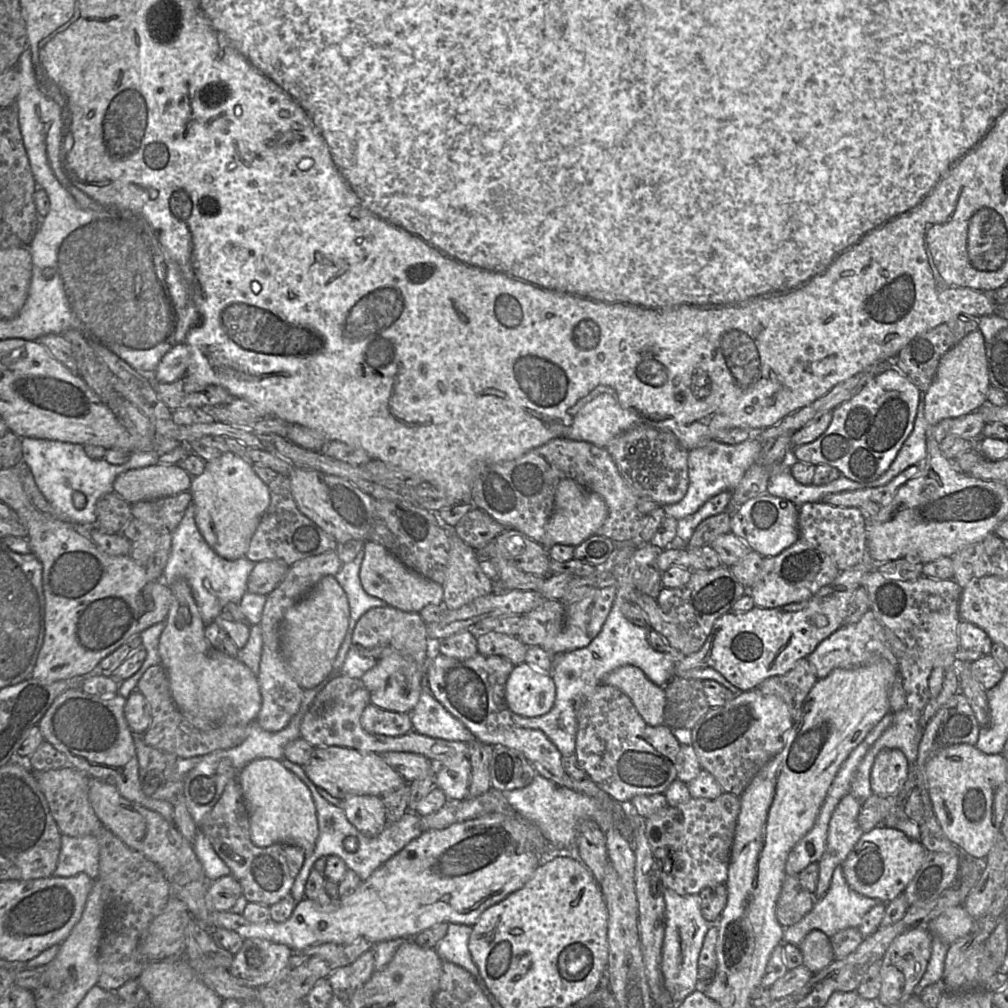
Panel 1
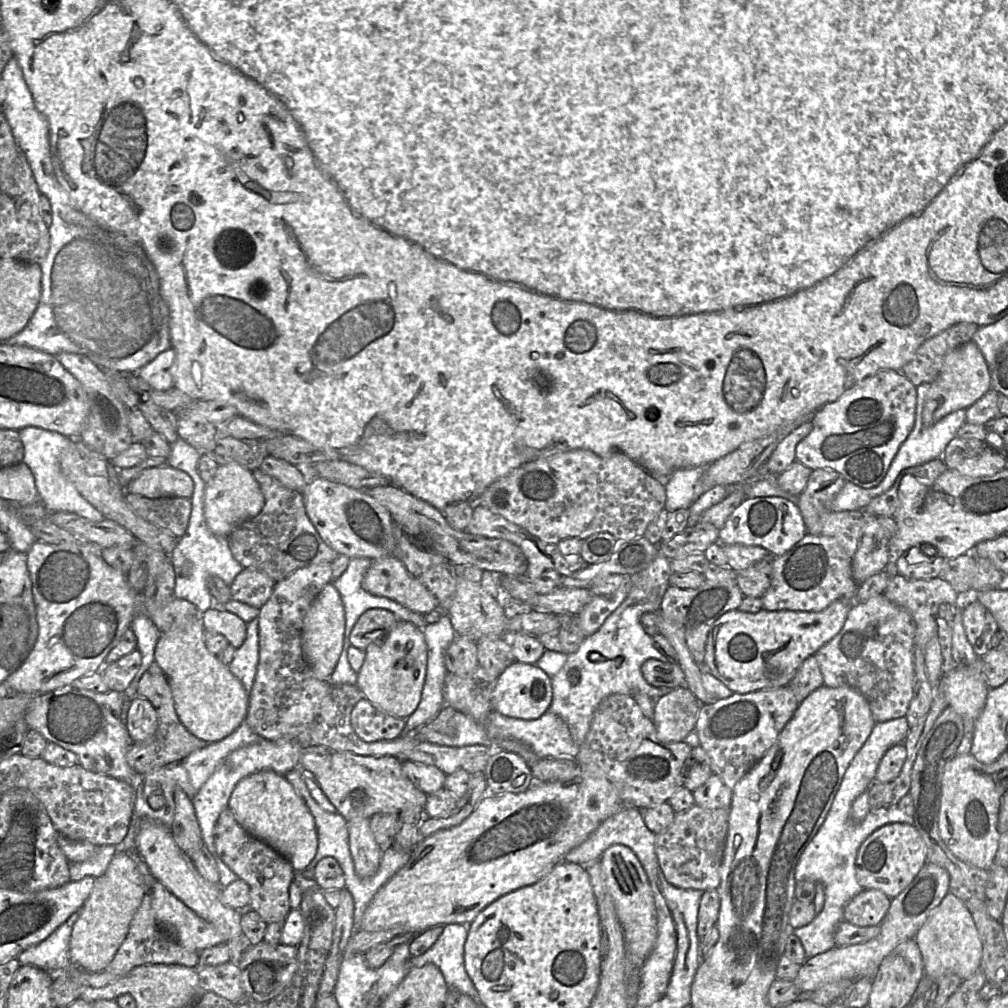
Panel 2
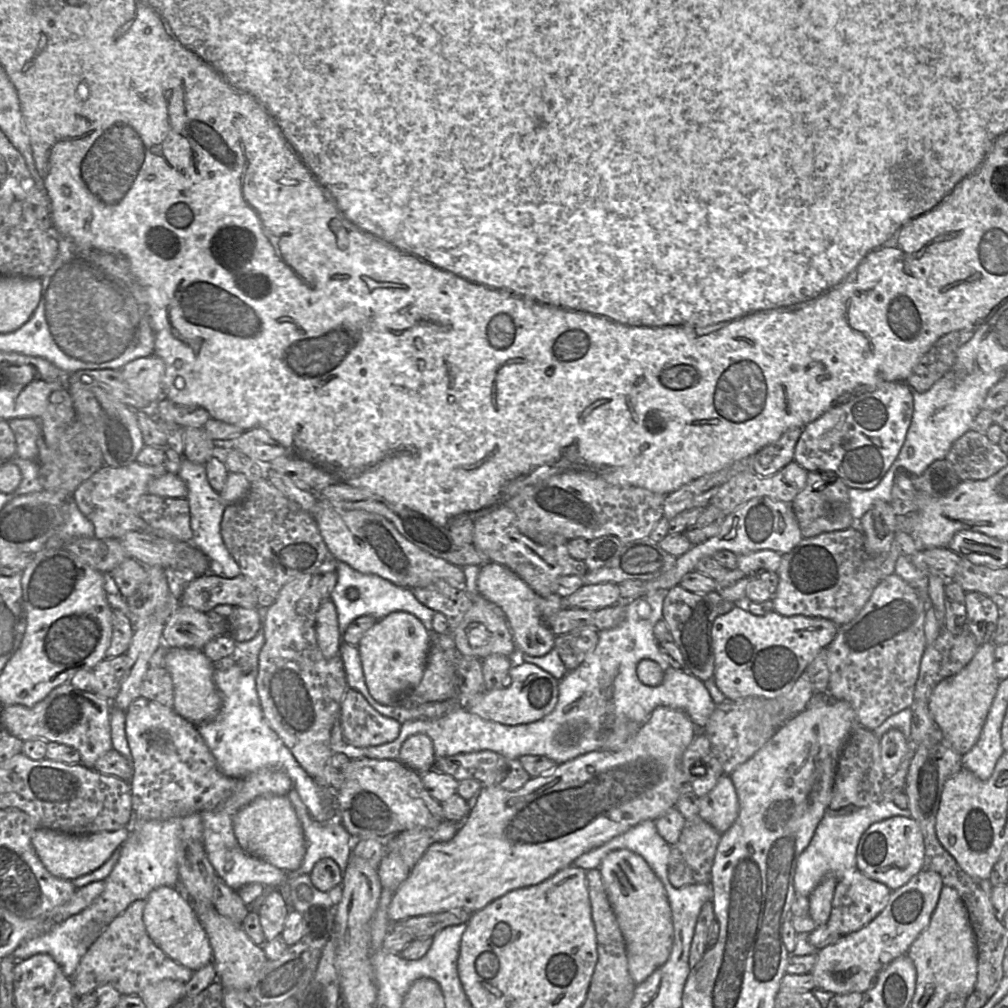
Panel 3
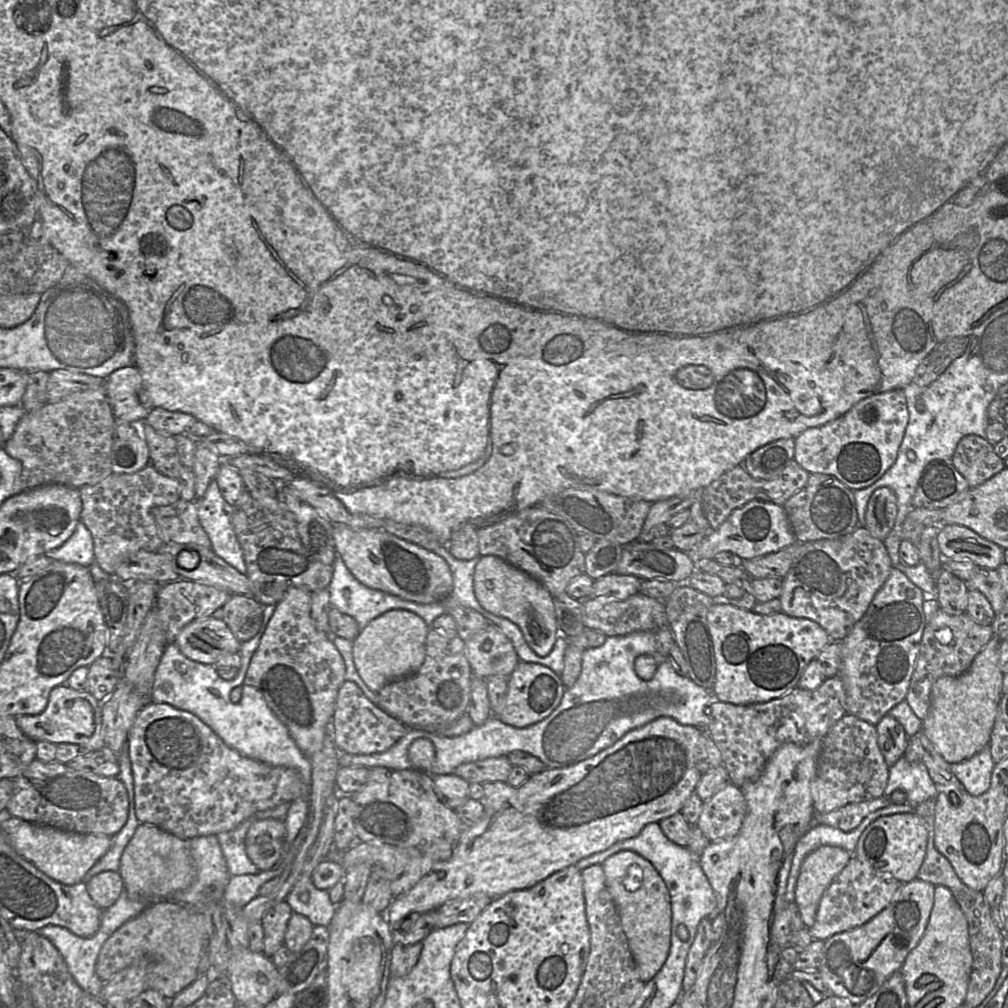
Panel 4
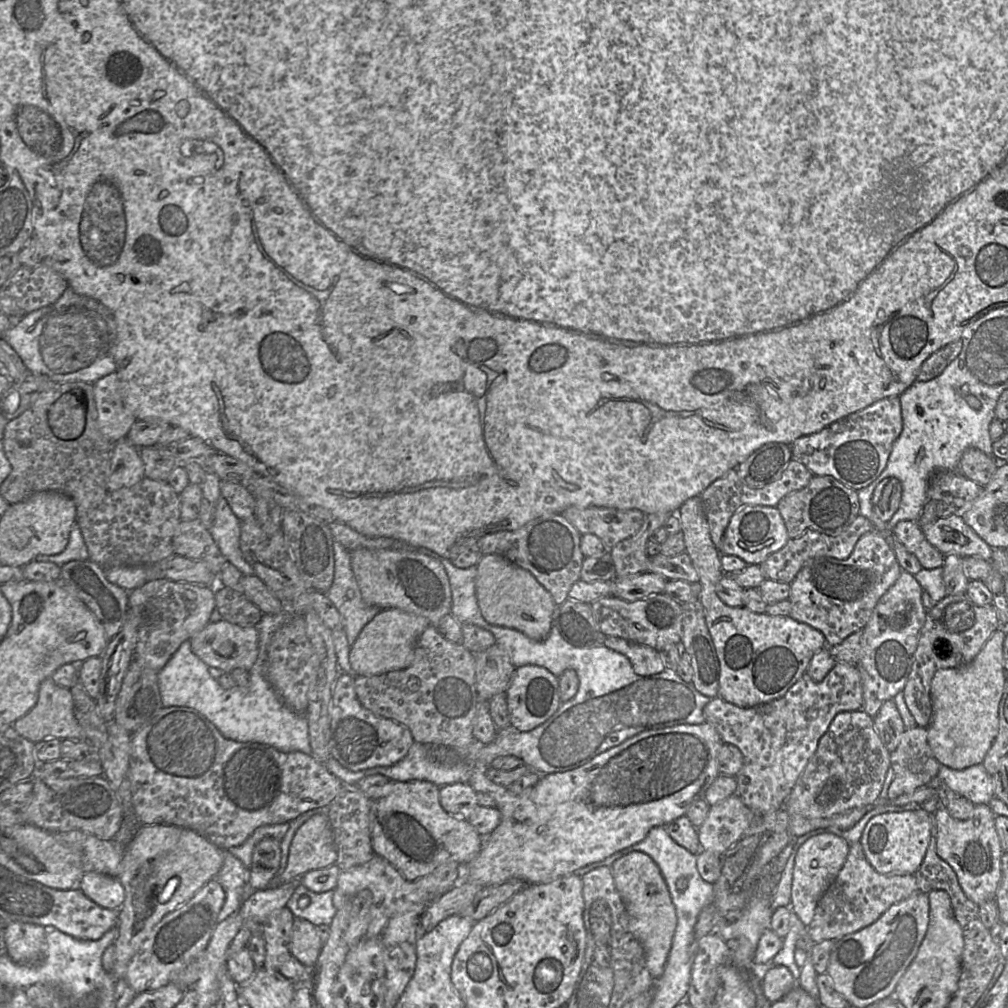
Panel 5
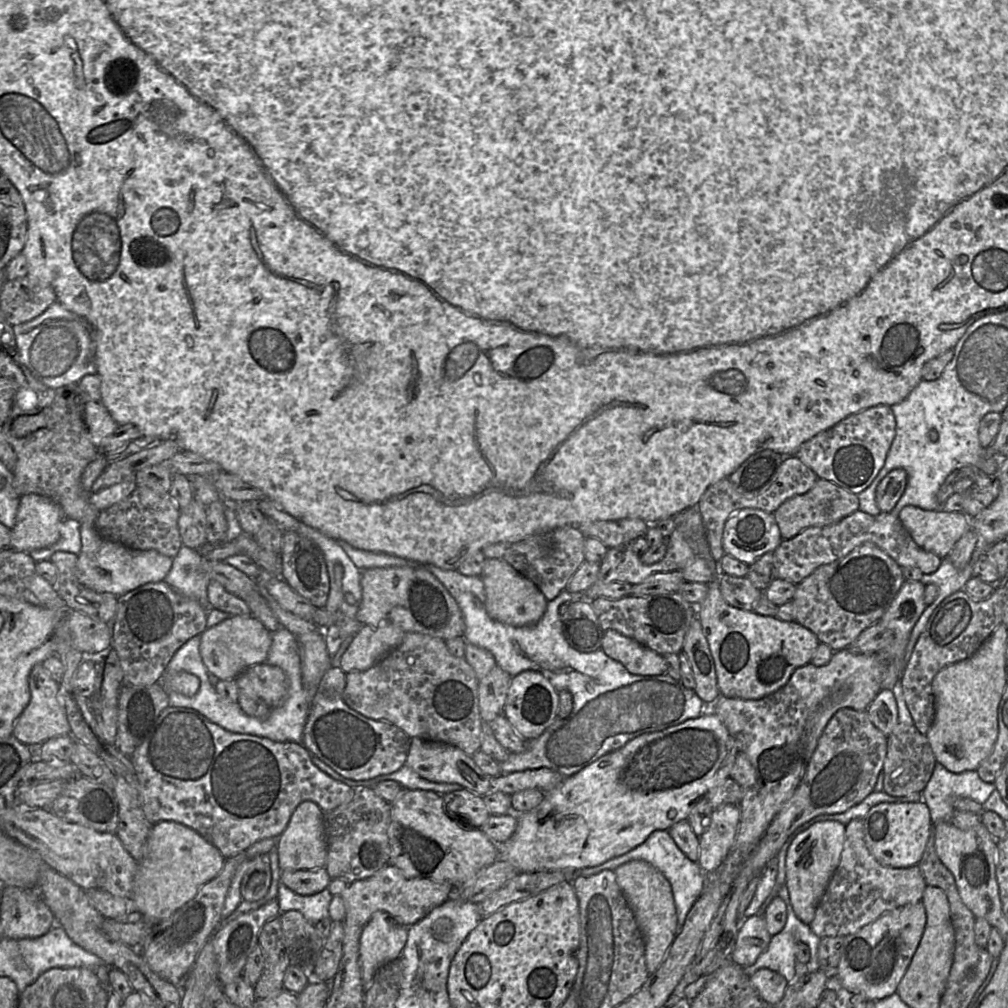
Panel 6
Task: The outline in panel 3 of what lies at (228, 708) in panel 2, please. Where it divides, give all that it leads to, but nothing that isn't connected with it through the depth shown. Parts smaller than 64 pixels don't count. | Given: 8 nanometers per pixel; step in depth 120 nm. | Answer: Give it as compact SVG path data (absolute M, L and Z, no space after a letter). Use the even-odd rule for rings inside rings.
M170 647L164 657L164 668L169 672L173 681L173 708L181 717L199 725L218 714L222 698L213 679L215 667L204 654L203 649Z

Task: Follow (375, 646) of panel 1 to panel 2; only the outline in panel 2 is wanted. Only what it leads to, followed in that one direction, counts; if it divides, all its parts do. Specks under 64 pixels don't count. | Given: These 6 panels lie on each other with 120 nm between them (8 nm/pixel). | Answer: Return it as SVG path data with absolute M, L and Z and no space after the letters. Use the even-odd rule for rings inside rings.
M369 609L355 623L350 633L350 644L363 651L371 643L382 644L398 621L400 619L386 609Z

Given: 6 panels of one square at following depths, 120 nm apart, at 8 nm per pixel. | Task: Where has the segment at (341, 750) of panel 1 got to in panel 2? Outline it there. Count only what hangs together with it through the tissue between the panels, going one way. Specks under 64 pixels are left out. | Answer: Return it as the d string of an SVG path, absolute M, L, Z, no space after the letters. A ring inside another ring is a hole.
M332 751L329 768L321 775L313 777L347 822L359 818L370 819L377 813L400 813L405 808L424 808L428 797L404 773L402 760L394 756Z

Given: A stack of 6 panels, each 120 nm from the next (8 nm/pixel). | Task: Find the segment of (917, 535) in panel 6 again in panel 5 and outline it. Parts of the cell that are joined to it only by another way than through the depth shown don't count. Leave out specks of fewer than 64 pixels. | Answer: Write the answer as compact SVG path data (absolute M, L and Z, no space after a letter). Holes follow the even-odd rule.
M960 512L921 527L928 542L943 555L979 556L991 562L993 548L965 523Z

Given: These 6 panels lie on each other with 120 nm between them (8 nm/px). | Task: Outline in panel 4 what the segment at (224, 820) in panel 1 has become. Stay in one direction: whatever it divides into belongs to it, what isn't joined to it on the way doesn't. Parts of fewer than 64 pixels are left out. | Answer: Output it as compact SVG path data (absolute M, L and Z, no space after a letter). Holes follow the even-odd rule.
M286 900L273 906L263 917L263 953L270 959L280 947L285 945L284 938L293 911Z

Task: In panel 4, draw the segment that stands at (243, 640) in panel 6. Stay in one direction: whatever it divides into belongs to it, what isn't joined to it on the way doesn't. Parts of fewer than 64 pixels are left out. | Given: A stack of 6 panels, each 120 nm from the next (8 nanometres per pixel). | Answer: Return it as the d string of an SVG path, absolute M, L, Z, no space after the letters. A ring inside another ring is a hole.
M213 616L188 623L177 635L175 643L187 658L211 665L215 665L217 658L224 653L239 653L241 646L241 642L235 638L223 619L216 619Z

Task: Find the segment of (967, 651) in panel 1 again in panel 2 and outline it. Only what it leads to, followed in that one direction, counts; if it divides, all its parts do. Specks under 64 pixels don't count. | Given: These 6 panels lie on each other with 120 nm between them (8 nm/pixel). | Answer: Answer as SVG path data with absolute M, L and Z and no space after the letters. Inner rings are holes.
M975 599L963 601L962 620L965 633L975 654L982 658L993 649L993 637L999 630L991 612Z

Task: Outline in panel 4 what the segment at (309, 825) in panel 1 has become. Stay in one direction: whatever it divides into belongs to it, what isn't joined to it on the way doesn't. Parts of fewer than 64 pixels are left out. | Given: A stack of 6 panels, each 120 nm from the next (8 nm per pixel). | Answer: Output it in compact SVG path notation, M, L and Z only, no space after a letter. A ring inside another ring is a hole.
M254 820L246 837L246 853L260 872L271 870L281 857L286 836L285 821Z

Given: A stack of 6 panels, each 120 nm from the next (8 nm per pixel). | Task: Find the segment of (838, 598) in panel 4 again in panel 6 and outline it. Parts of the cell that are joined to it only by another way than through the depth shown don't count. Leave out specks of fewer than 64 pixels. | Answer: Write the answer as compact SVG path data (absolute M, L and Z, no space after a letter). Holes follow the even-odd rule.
M865 542L845 557L821 565L796 585L792 598L795 621L815 633L819 641L826 643L834 652L845 649L882 617L905 581L902 568L886 552L871 542Z

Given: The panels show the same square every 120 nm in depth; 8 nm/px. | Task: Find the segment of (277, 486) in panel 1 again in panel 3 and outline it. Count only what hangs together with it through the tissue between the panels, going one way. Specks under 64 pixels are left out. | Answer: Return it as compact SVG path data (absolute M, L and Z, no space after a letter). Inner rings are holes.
M266 477L250 484L246 496L225 507L221 535L239 565L241 575L255 587L258 606L271 606L282 587L305 574L324 575L335 571L338 560L325 544L313 516L288 499Z

